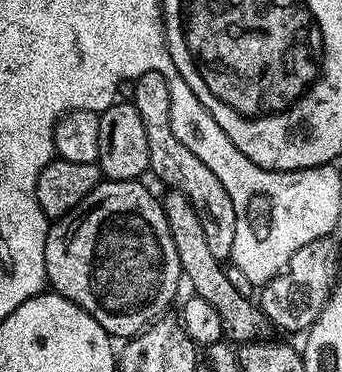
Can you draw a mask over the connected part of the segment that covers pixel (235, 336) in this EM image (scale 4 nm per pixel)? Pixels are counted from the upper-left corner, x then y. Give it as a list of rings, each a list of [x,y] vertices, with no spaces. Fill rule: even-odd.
[[[167,191],[167,194],[162,194],[161,204],[186,280],[191,280],[191,285],[195,288],[192,289],[194,296],[205,299],[205,303],[213,303],[217,307],[217,315],[221,315],[224,338],[232,343],[260,340],[266,334],[263,332],[269,329],[268,319],[252,298],[241,295],[236,288],[229,285],[224,266],[213,255],[209,255],[209,242],[205,239],[205,231],[201,227],[201,219],[193,203],[189,203],[184,193]]]

